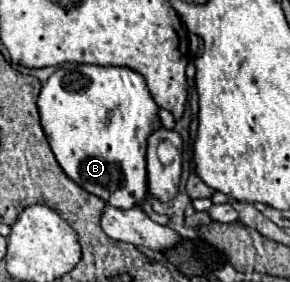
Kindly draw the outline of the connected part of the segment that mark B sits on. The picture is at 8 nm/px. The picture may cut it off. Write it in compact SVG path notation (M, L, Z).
M65 65L43 85L37 107L61 169L77 185L115 209L131 209L147 199L147 141L163 125L141 73L129 67Z

